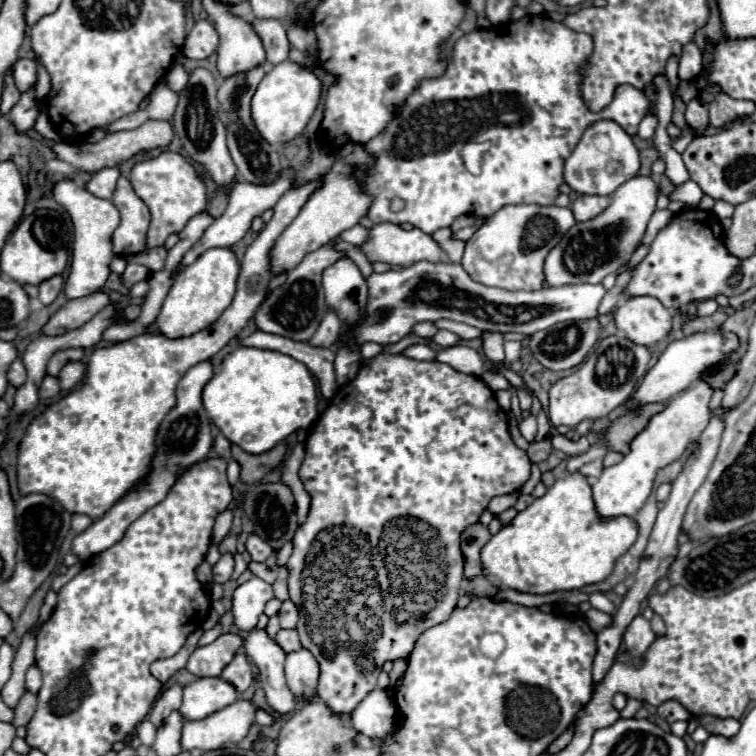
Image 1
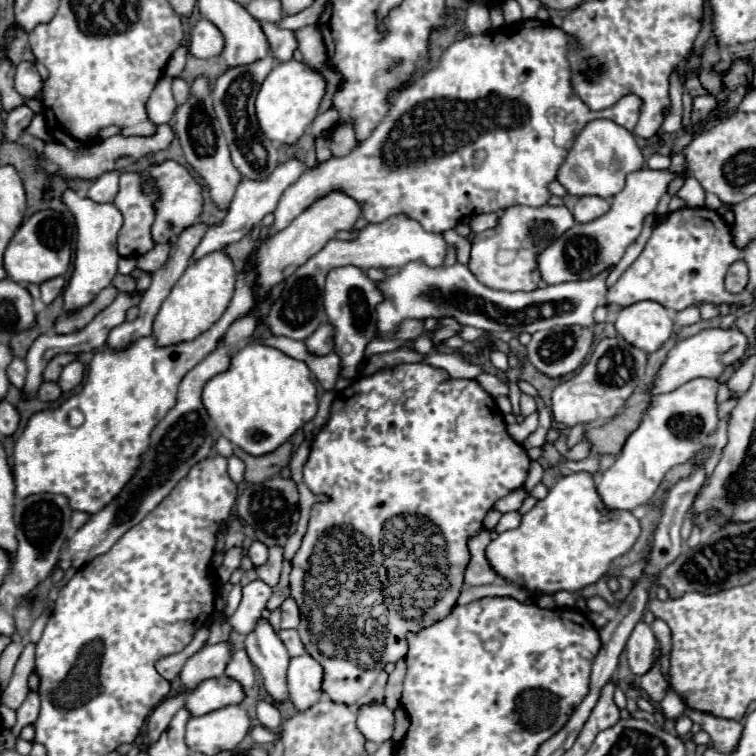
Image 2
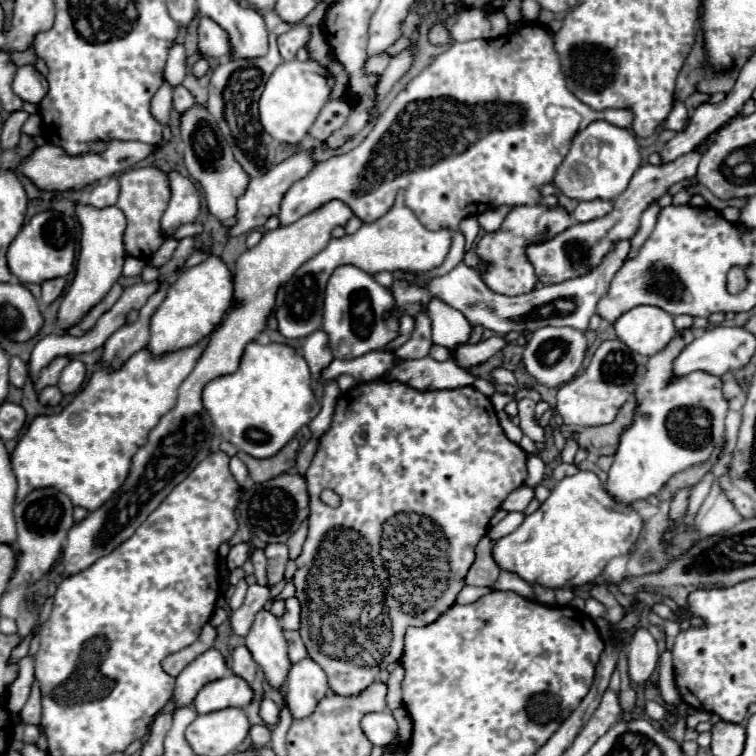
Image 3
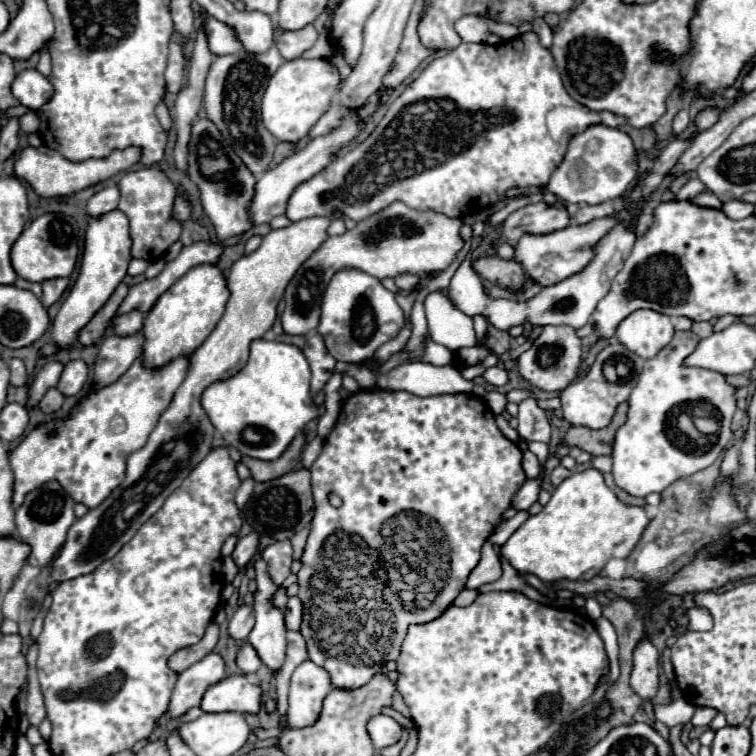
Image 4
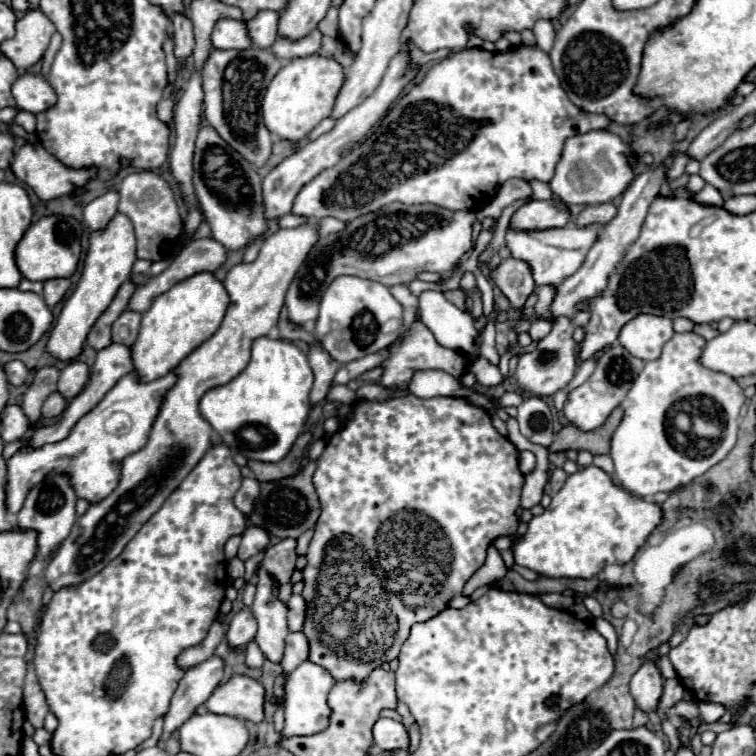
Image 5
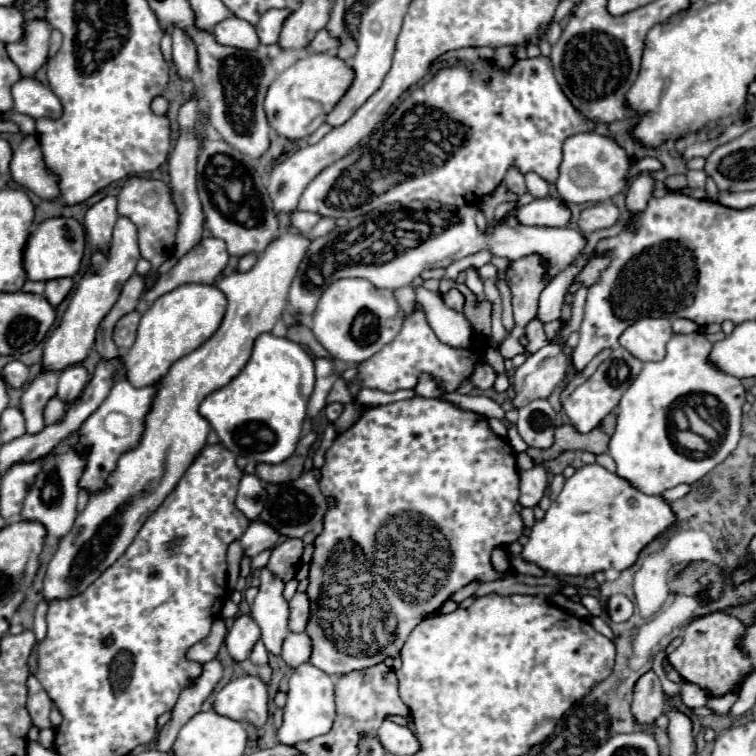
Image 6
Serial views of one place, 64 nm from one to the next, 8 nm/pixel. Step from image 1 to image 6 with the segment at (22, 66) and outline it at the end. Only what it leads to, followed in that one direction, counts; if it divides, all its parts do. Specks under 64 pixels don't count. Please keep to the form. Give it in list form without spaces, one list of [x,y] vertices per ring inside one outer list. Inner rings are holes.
[[[22,78],[20,82],[16,82],[12,86],[12,98],[14,110],[34,120],[40,120],[44,116],[60,116],[62,112],[56,94],[36,78]]]

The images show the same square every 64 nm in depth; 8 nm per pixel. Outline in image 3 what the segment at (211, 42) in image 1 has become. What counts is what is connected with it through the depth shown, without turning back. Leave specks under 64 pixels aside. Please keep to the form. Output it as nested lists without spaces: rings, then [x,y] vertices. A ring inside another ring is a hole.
[[[206,16],[198,24],[198,46],[208,58],[228,58],[232,54],[232,44],[228,44],[228,34],[214,20]]]

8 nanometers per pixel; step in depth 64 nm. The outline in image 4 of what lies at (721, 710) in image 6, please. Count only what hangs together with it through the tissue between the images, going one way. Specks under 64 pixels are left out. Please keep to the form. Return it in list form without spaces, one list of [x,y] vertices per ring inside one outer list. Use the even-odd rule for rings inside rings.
[[[696,708],[696,714],[692,718],[694,726],[708,726],[716,718],[716,708]]]

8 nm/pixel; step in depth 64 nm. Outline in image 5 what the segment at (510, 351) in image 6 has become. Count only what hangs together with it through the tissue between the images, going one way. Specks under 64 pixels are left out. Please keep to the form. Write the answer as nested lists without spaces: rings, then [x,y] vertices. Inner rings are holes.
[[[506,258],[502,260],[494,270],[492,278],[496,286],[504,292],[504,296],[510,300],[512,308],[522,312],[526,306],[526,300],[534,294],[536,282],[532,280],[532,270],[524,260]]]

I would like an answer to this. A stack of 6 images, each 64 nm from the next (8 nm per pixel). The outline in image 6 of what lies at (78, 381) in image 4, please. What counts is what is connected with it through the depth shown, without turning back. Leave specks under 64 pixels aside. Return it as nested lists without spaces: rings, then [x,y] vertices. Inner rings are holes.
[[[84,366],[66,368],[58,378],[58,398],[64,400],[66,404],[72,404],[82,394],[88,380],[90,380],[90,376]]]

